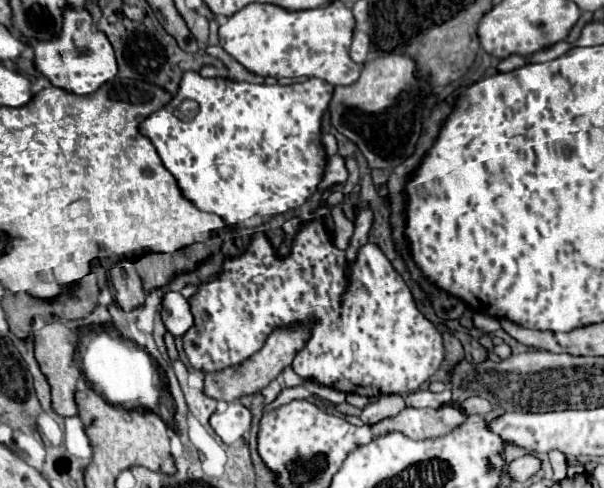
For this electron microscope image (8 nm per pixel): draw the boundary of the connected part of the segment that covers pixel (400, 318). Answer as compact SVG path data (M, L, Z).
M321 219L301 223L291 241L291 251L285 257L279 257L263 231L255 231L247 251L239 257L225 257L217 279L199 285L197 293L187 299L195 321L183 335L183 349L191 367L207 373L239 365L263 347L273 329L311 323L313 317L311 335L291 363L293 371L302 379L365 397L377 397L383 393L415 393L429 383L443 363L443 339L439 331L421 315L409 287L377 245L365 243L359 249L349 277L345 275L347 267L345 251L335 247L333 233Z

